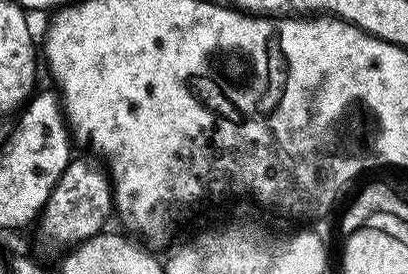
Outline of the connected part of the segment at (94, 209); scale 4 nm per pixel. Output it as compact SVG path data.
M71 160L38 217L36 227L44 245L66 250L87 241L107 227L105 224L114 212L113 189L109 175L101 170L86 160Z

